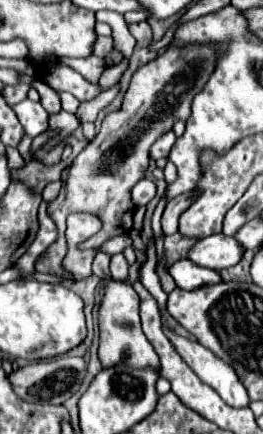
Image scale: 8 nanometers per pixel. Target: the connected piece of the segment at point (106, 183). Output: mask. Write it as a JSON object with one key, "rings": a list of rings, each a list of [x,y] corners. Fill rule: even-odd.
{"rings":[[[226,42],[210,44],[210,46],[182,46],[182,50],[168,50],[136,70],[130,88],[124,96],[122,108],[104,118],[96,138],[62,172],[60,196],[48,206],[48,214],[58,226],[58,240],[36,262],[38,272],[58,274],[62,280],[72,280],[70,274],[62,270],[62,258],[68,252],[68,244],[64,236],[66,216],[72,212],[90,212],[102,220],[100,232],[78,244],[78,248],[82,250],[96,248],[112,236],[130,232],[132,214],[134,214],[134,204],[130,202],[130,190],[138,180],[142,180],[148,168],[150,146],[166,130],[172,128],[176,118],[186,120],[190,116],[190,104],[194,94],[202,90],[206,78],[210,78],[218,58],[222,58],[224,52],[226,52]]]}

